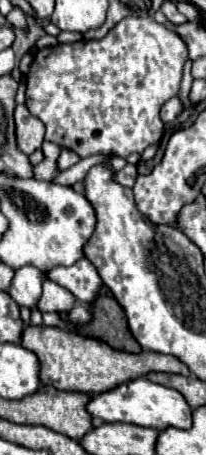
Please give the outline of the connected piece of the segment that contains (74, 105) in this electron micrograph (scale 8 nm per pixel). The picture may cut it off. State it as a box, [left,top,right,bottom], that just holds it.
[27,17,189,157]

